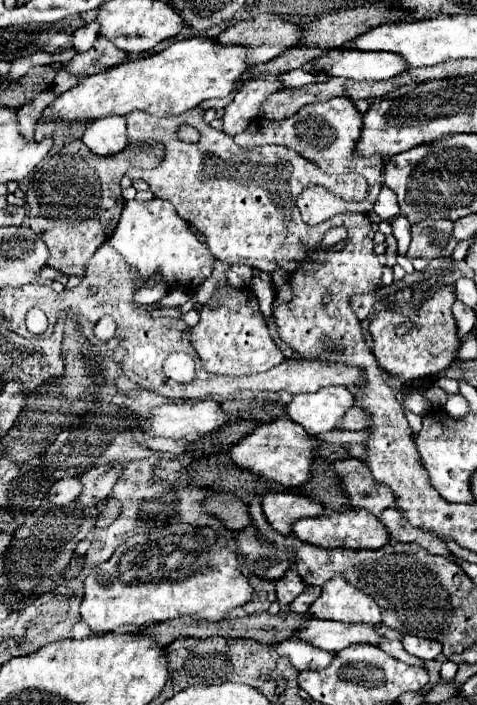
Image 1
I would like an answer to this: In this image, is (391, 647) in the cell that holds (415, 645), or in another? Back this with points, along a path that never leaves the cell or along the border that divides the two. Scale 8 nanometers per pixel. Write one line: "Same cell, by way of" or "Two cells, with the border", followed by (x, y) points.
Two cells, with the border (401, 641), (408, 654), (417, 656), (418, 658), (424, 661)

